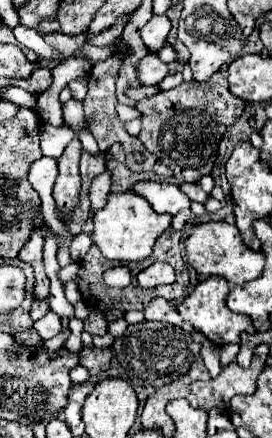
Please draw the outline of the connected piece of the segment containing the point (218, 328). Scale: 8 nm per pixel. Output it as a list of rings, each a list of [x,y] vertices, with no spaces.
[[[206,278],[202,280],[194,290],[192,294],[188,294],[180,304],[178,304],[178,312],[180,316],[190,322],[194,326],[194,330],[198,330],[200,334],[204,334],[210,342],[218,344],[218,346],[224,346],[224,344],[238,344],[240,342],[240,334],[242,332],[250,332],[254,334],[254,326],[252,326],[252,320],[246,316],[246,314],[236,314],[232,312],[228,306],[226,306],[226,296],[230,292],[230,286],[228,282],[224,282],[224,278]]]

